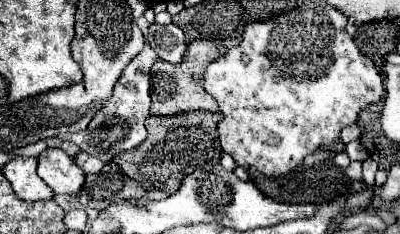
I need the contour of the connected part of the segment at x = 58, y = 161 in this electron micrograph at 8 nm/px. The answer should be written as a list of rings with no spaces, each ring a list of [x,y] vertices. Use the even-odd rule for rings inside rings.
[[[47,148],[39,158],[39,176],[55,194],[77,196],[85,184],[85,172],[75,166],[75,160],[59,148]]]

